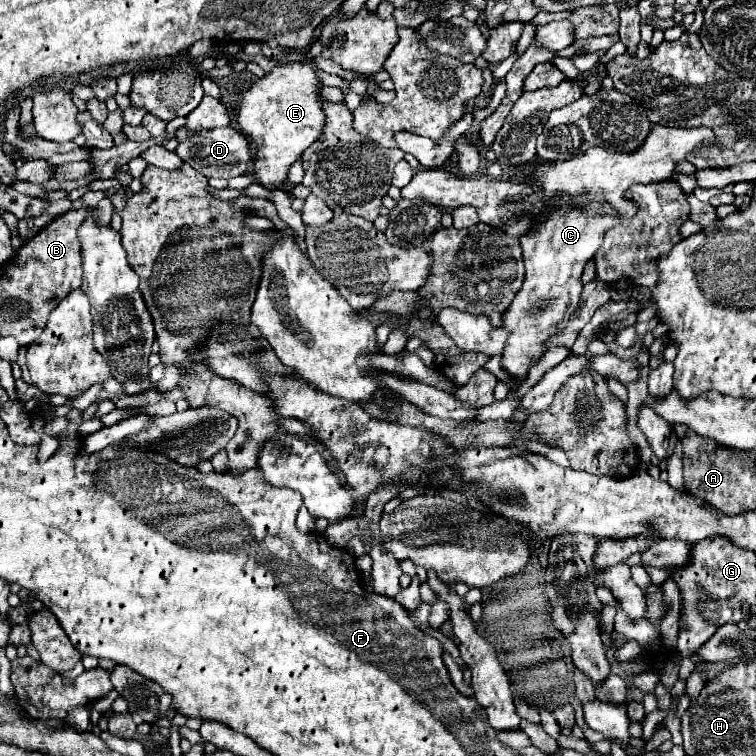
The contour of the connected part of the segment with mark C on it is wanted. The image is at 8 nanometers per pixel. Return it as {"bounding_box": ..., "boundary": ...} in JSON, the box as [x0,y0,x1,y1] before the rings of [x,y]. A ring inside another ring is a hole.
{"bounding_box":[502,124,716,380],"boundary":[[[652,124],[644,144],[634,152],[606,152],[594,146],[570,160],[532,164],[532,174],[526,174],[522,182],[530,184],[536,192],[542,192],[548,202],[556,198],[562,200],[562,204],[556,204],[556,208],[550,206],[548,214],[544,216],[546,220],[532,224],[532,230],[520,238],[526,276],[520,292],[502,318],[502,326],[510,330],[502,366],[510,374],[524,380],[528,368],[544,354],[542,342],[562,328],[562,324],[566,324],[570,318],[570,312],[576,310],[582,294],[582,270],[586,262],[596,254],[598,246],[602,246],[604,234],[610,228],[626,224],[638,212],[638,204],[624,196],[628,188],[632,184],[672,178],[678,162],[686,162],[688,156],[696,156],[702,146],[714,146],[716,142],[714,132],[704,126],[668,128],[662,124]],[[606,204],[616,210],[616,216],[604,214]],[[534,306],[538,306],[540,312],[526,314]]]}

